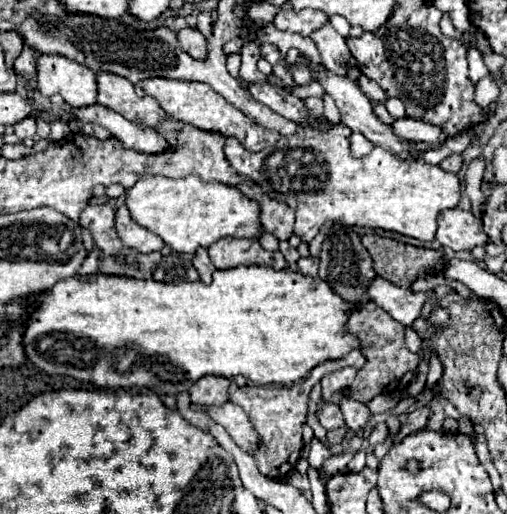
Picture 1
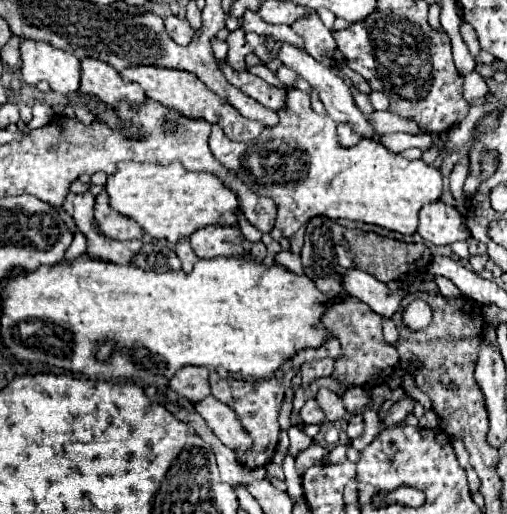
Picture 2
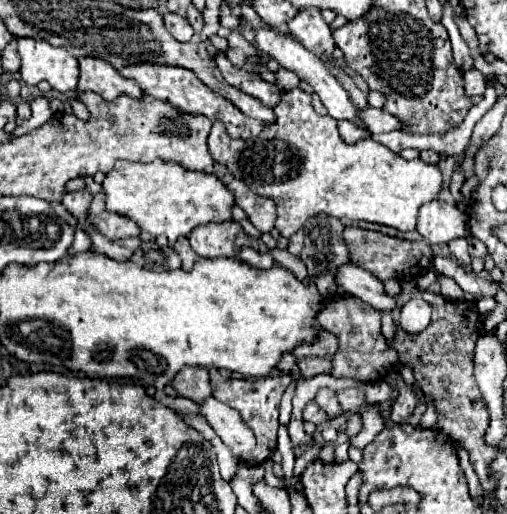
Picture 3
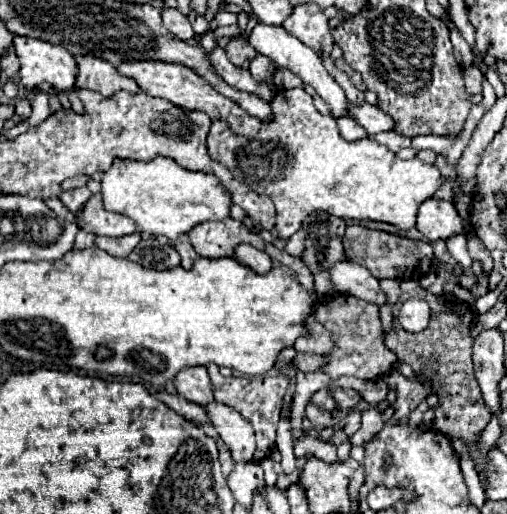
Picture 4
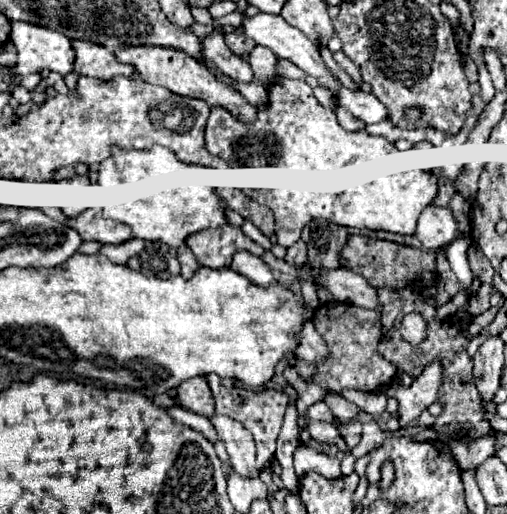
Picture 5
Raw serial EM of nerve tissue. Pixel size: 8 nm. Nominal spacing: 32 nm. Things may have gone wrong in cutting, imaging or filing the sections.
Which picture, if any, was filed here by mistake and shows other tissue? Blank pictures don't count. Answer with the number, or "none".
none

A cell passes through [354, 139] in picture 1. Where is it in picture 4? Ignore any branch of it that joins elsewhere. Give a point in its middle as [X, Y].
[351, 131]

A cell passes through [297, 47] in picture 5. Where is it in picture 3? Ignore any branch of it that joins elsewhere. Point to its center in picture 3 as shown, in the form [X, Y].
[288, 52]

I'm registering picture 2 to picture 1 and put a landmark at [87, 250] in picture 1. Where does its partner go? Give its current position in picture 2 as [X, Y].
[70, 238]

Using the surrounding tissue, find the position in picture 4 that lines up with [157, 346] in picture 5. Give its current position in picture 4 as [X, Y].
[156, 335]

